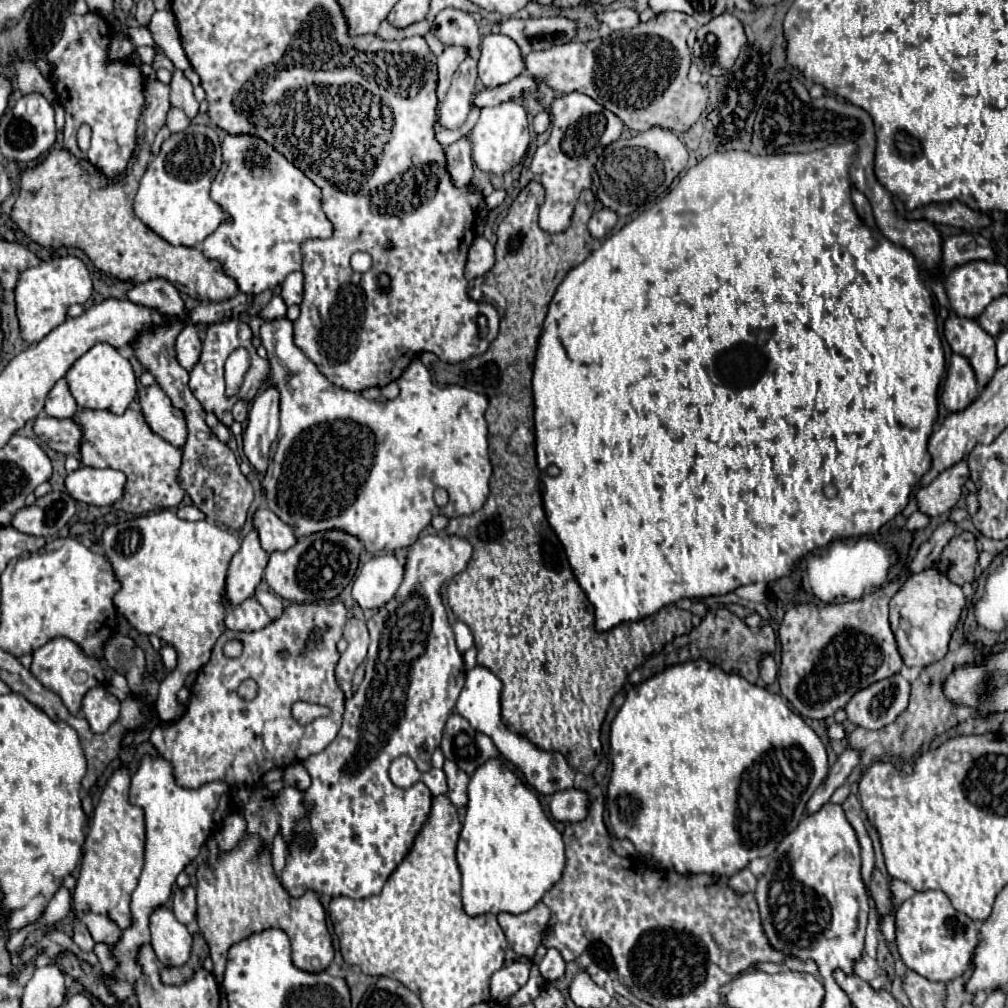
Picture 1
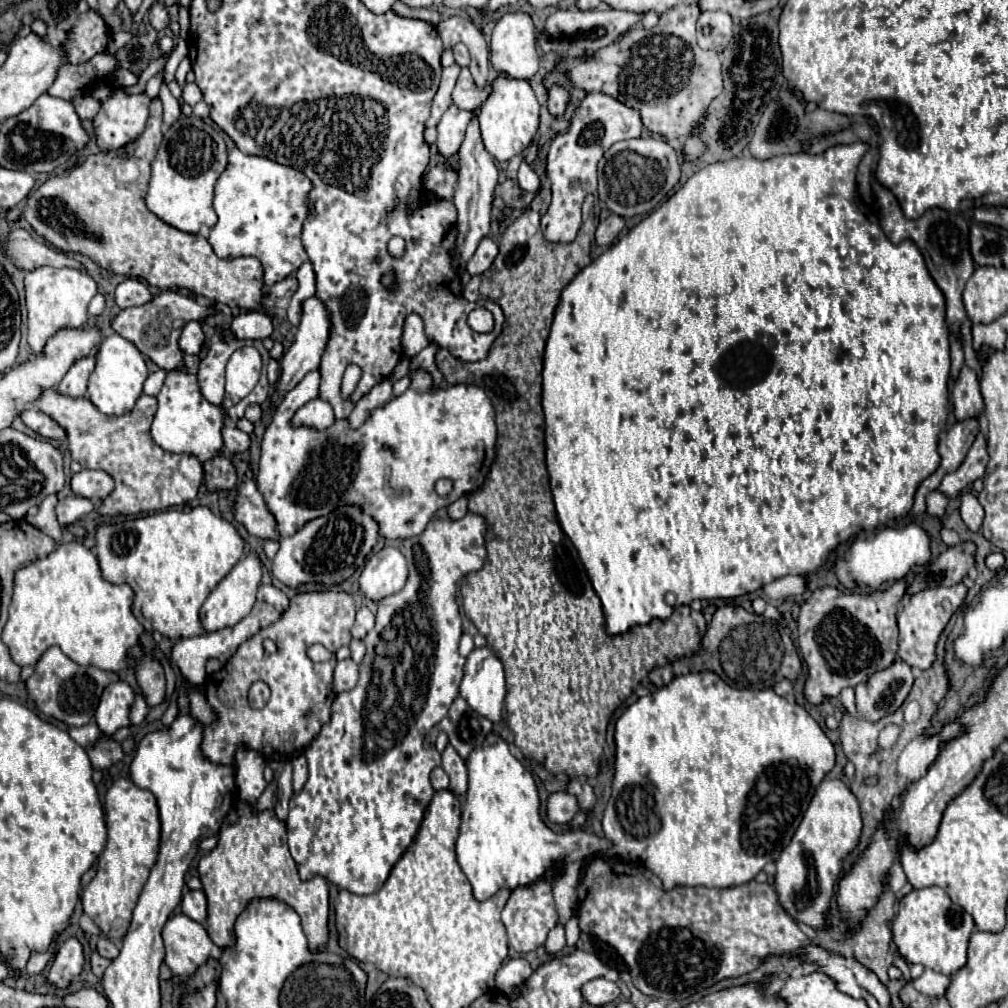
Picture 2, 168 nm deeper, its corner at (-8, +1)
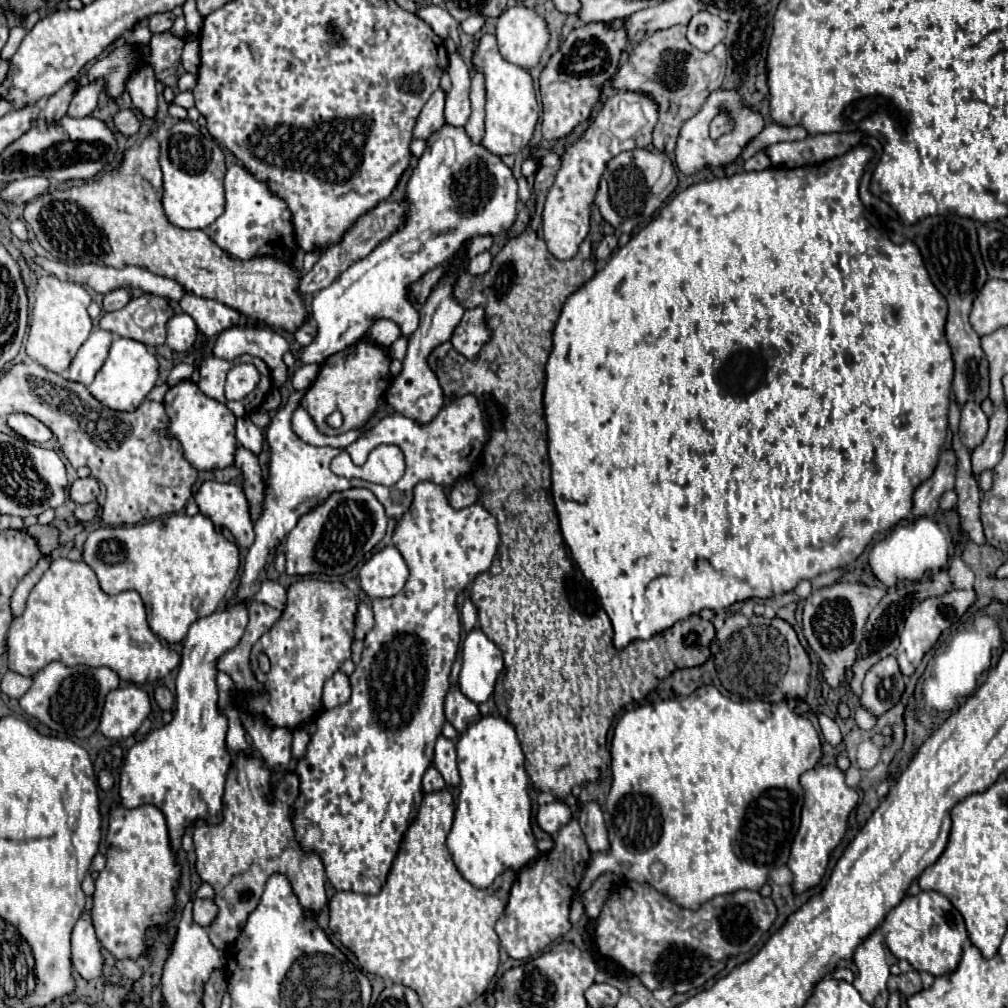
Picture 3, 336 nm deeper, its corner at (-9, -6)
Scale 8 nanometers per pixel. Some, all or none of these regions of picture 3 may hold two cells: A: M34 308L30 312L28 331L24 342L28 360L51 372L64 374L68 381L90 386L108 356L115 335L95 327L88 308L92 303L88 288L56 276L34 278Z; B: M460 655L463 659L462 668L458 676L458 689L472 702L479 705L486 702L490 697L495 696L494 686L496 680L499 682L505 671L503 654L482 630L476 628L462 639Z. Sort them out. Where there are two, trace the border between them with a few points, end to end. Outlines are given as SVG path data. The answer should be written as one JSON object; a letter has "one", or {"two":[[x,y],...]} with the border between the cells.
{"A":{"two":[[94,326],[77,349],[65,372]]},"B":"one"}

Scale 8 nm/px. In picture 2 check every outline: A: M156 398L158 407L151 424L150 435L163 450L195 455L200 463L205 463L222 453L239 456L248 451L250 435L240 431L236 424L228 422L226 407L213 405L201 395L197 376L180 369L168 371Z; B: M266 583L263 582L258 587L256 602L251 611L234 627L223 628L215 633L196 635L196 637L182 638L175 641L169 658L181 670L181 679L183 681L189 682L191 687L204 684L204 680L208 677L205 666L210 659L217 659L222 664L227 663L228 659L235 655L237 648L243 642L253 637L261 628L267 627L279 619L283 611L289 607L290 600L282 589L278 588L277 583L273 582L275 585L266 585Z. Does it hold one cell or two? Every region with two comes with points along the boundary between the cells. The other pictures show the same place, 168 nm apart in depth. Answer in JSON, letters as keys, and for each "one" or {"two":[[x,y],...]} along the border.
{"A":{"two":[[228,422],[221,429],[224,452]]},"B":{"two":[[256,600],[268,602],[281,614]]}}

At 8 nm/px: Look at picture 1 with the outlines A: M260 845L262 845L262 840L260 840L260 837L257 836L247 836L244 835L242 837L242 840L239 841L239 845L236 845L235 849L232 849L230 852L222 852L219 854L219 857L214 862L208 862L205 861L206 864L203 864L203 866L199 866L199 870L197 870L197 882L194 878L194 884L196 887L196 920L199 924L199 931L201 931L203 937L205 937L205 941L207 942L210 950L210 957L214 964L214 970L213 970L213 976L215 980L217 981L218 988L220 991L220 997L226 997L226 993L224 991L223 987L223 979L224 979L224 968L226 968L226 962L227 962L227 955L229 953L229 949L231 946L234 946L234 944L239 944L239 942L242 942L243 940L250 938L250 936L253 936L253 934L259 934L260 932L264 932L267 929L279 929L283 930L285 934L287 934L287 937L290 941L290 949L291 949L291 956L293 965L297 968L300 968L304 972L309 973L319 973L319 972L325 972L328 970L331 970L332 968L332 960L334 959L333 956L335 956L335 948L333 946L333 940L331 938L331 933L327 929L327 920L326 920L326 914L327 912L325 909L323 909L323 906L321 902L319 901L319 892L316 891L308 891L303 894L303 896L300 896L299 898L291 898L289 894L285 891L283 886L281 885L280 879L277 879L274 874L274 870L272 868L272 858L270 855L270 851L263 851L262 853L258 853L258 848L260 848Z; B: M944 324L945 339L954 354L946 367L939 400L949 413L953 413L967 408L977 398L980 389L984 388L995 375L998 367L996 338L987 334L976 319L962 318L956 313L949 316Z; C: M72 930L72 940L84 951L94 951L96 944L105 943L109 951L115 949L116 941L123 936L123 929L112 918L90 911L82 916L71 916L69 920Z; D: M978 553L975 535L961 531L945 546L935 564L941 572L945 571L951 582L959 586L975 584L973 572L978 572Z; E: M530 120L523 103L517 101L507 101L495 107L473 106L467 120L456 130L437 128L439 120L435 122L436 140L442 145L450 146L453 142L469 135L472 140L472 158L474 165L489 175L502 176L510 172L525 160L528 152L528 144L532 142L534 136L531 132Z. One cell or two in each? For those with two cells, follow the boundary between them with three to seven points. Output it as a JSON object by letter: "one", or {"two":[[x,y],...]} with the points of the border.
{"A":"one","B":{"two":[[954,354],[960,353],[968,361],[974,371],[979,389]]},"C":{"two":[[80,917],[79,919],[87,928],[95,945]]},"D":"one","E":{"two":[[482,108],[475,123],[469,130],[469,134]]}}

